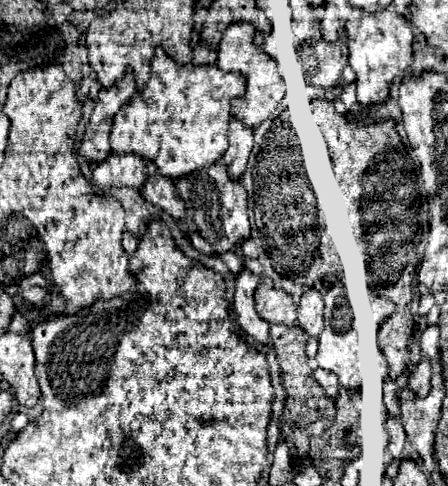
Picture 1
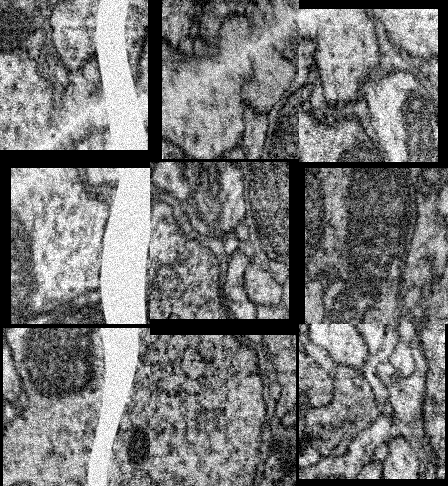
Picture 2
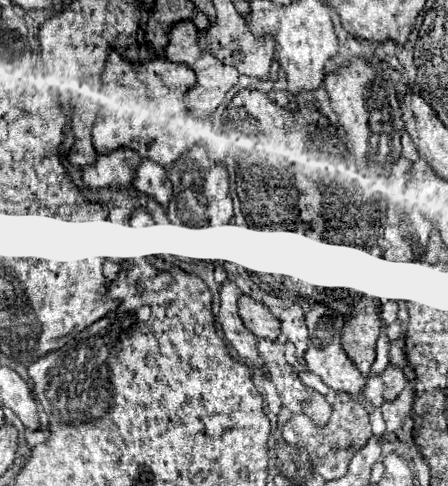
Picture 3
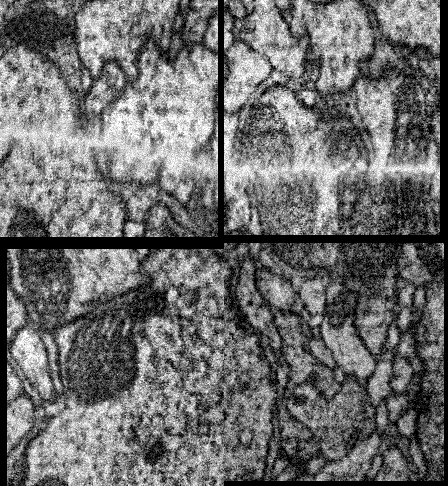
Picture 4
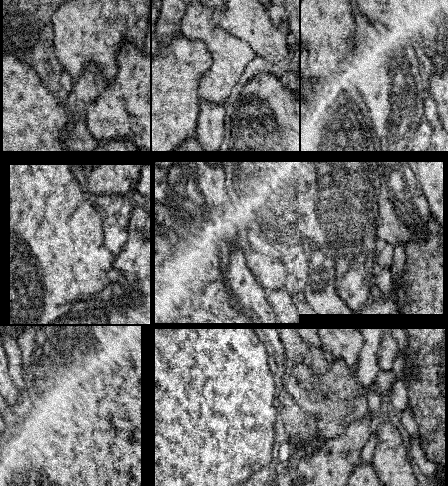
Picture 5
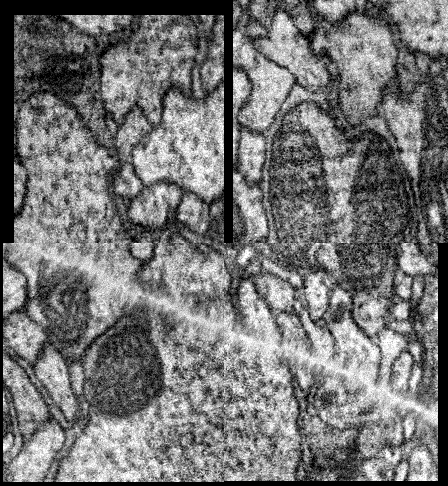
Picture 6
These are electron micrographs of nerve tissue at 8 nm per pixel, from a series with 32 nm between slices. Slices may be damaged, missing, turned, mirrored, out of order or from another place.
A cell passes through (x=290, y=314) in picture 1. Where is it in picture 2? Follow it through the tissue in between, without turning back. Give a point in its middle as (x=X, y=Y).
(x=261, y=287)

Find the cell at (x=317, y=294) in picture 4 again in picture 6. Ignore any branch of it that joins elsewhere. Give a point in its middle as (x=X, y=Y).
(x=316, y=292)

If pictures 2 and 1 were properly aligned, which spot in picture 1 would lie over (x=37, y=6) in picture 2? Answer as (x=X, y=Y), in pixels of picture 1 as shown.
(x=74, y=26)

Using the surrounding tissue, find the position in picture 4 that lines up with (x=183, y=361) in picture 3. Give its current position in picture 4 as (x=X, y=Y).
(x=206, y=342)

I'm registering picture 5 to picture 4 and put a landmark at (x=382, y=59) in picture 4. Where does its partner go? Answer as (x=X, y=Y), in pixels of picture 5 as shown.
(x=363, y=33)

